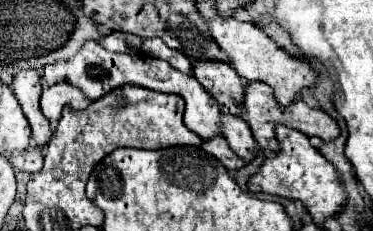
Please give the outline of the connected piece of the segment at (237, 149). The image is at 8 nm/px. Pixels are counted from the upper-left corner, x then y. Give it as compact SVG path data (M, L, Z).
M223 114L223 136L227 138L233 152L237 156L241 156L243 160L251 162L257 156L259 146L253 140L253 132L251 132L249 124L243 118Z

